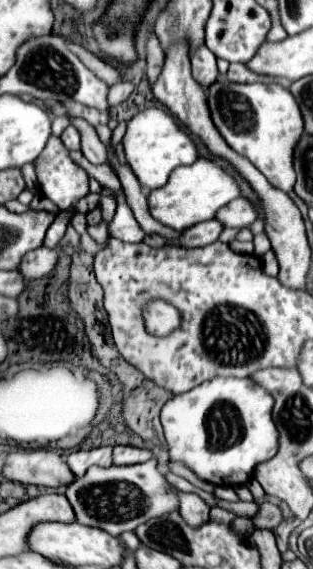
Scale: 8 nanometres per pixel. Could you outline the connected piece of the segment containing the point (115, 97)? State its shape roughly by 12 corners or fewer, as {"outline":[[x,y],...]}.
{"outline":[[129,81],[111,87],[109,103],[119,105],[133,93]]}

